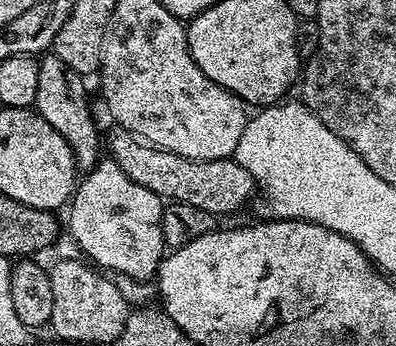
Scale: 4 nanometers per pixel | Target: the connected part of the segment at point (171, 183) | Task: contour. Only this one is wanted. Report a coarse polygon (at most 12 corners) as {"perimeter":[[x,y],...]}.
{"perimeter":[[126,128],[109,155],[163,201],[215,216],[255,195],[233,158],[189,160]]}

